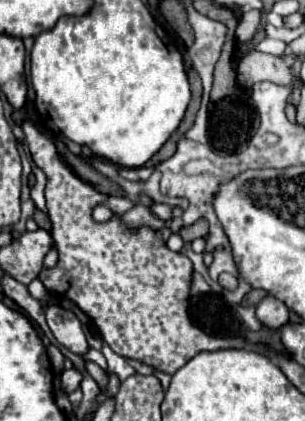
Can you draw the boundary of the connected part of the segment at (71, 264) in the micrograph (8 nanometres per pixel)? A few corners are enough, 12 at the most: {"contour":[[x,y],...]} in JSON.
{"contour":[[24,123],[60,259],[46,289],[110,349],[174,375],[244,347],[188,321],[192,263],[94,223],[106,197]]}

